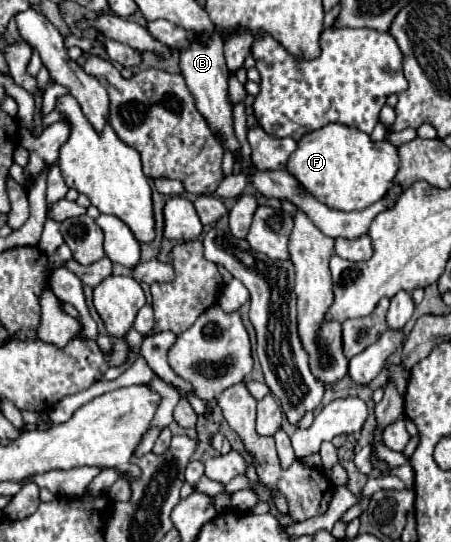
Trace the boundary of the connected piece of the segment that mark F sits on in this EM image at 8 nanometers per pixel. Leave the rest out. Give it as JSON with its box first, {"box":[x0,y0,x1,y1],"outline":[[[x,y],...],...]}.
{"box":[287,124,399,212],"outline":[[[327,124],[297,142],[297,150],[289,158],[287,170],[325,206],[351,212],[369,208],[389,192],[399,170],[399,154],[389,140],[373,142],[369,134],[359,132],[357,128]]]}

